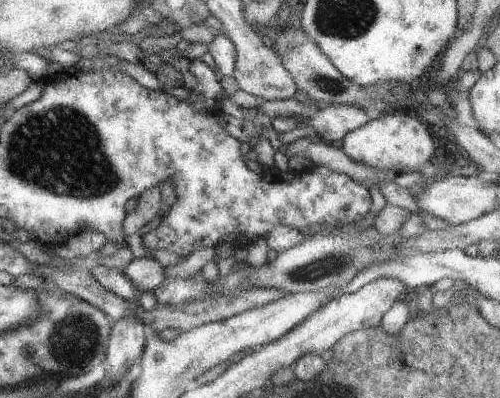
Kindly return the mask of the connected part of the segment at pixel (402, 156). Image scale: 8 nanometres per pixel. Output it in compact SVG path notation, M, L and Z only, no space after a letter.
M400 110L382 113L379 118L365 122L356 130L343 136L338 143L342 152L353 162L365 164L385 171L426 170L435 162L435 138L427 131L425 124L403 114Z

